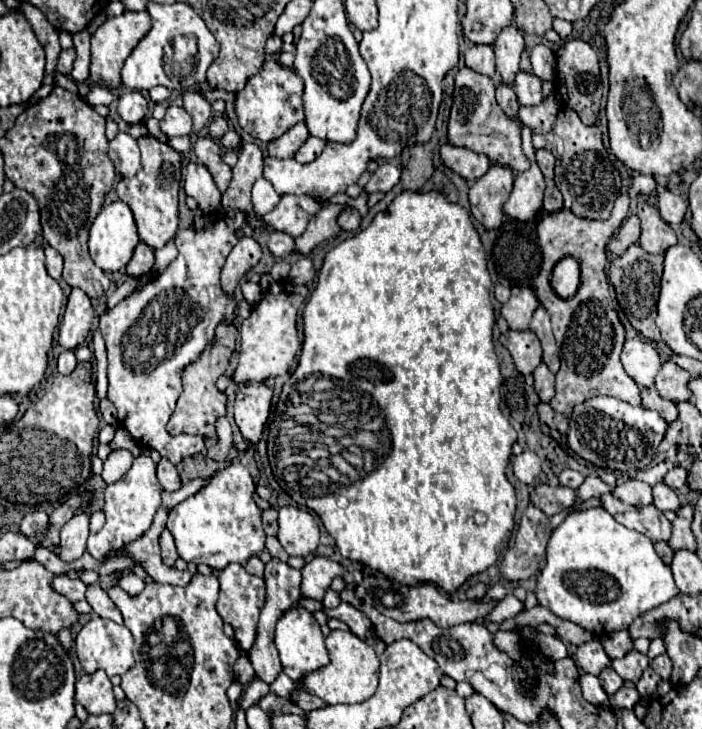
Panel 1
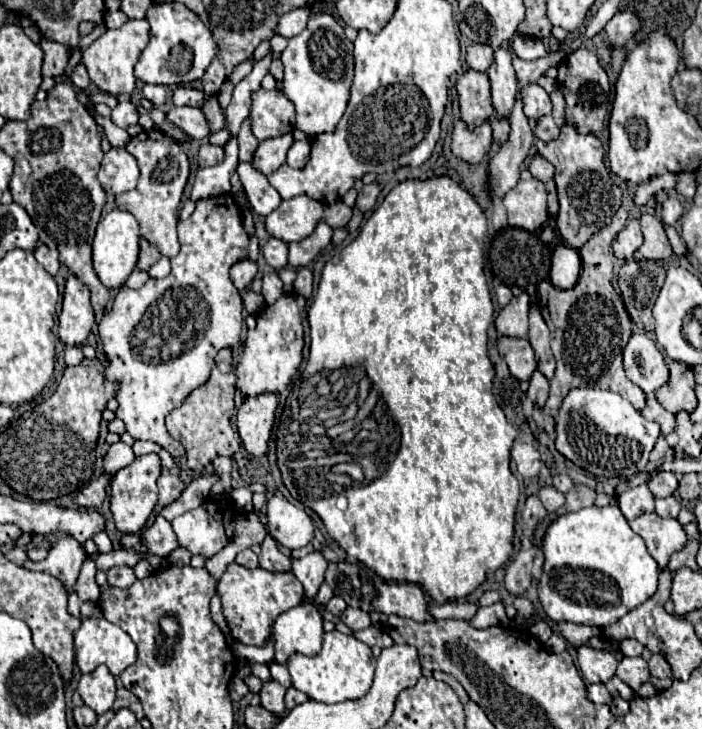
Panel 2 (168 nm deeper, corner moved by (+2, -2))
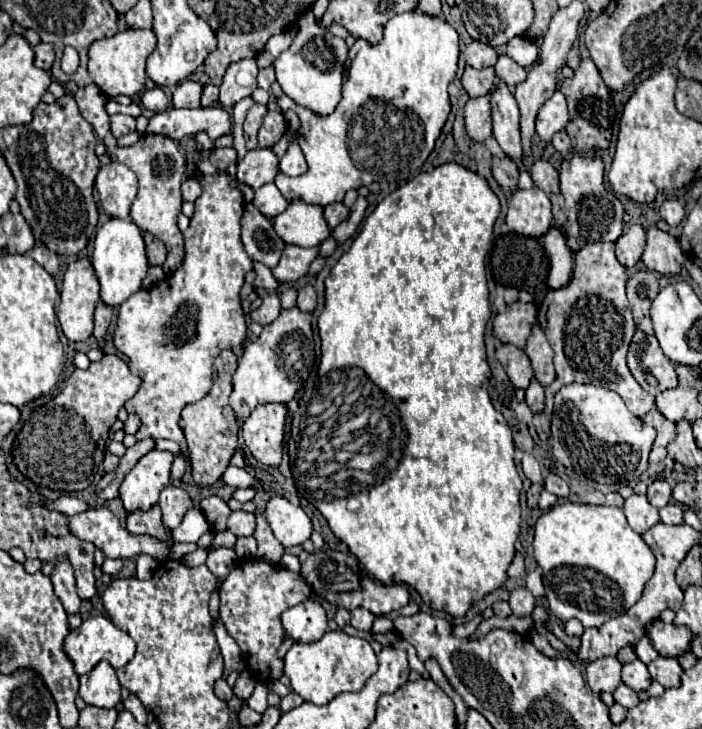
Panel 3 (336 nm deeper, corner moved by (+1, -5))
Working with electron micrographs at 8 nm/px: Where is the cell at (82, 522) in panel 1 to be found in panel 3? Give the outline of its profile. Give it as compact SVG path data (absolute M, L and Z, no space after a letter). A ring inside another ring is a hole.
M62 559L54 565L54 571L50 575L56 597L62 601L66 613L78 613L80 609L80 597L76 595L76 579L74 579L74 567L70 561Z

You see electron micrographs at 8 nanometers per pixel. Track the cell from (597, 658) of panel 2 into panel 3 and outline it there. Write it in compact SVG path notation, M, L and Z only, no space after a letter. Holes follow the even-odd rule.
M602 657L586 665L586 683L594 693L612 693L620 683L620 661L616 657Z

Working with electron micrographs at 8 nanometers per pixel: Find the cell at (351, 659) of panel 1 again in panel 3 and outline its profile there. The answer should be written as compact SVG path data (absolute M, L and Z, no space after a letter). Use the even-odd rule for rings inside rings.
M328 631L320 641L304 645L294 643L284 657L284 675L290 679L290 687L314 705L330 703L338 693L358 693L362 685L376 673L376 653L366 639L350 637L344 631Z

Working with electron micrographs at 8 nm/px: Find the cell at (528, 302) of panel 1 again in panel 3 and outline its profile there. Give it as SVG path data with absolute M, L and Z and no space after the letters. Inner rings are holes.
M516 301L516 303L508 305L504 313L496 315L494 333L502 343L512 343L516 347L524 347L534 321L536 321L534 303Z

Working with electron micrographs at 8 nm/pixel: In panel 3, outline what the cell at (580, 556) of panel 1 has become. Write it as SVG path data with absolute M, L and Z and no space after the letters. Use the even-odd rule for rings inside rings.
M580 503L554 505L538 519L534 557L544 571L550 613L562 623L580 619L584 627L604 625L638 603L656 563L650 547L626 523L622 509Z

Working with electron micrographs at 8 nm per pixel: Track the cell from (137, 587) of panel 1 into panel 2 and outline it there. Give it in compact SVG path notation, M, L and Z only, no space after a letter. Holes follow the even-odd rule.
M115 566L107 570L107 580L111 586L131 586L135 582L135 572L129 566Z

